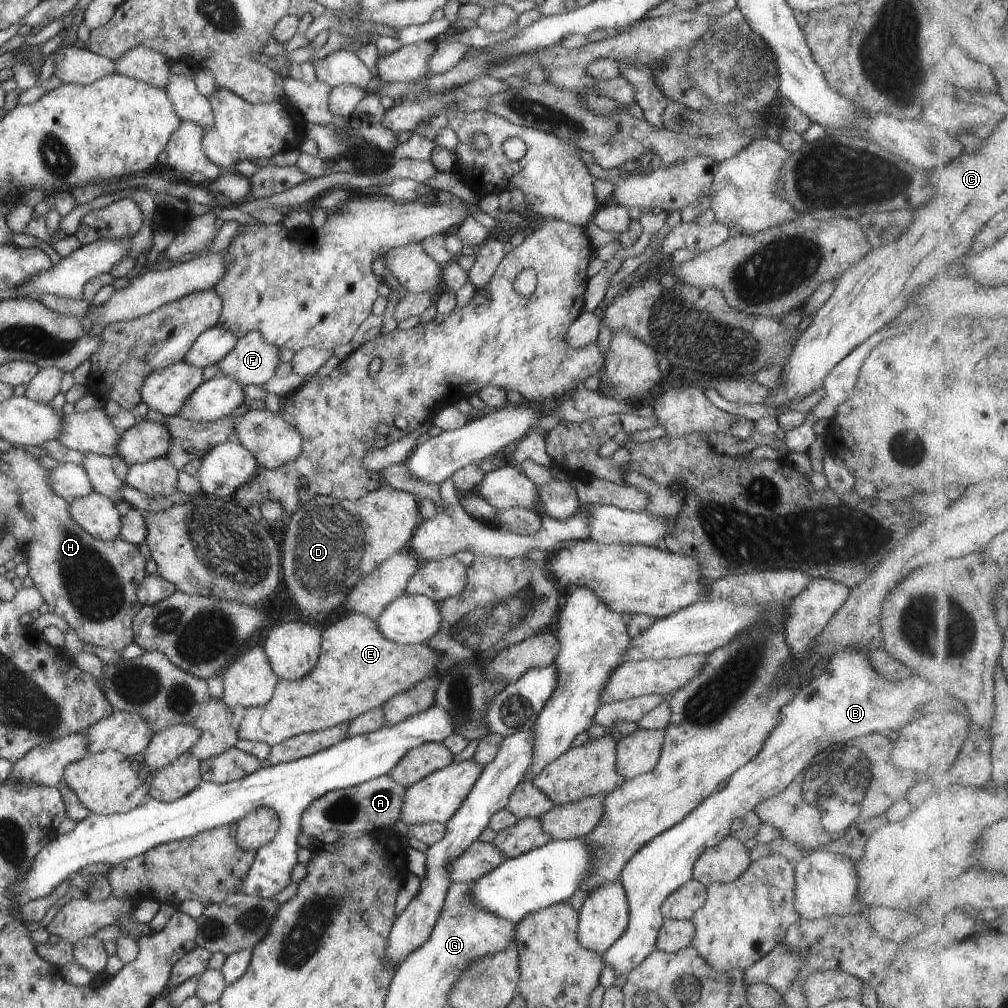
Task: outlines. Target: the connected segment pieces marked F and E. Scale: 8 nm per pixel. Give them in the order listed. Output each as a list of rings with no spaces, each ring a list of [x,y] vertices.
[[[249,332],[240,337],[234,348],[217,362],[218,372],[243,386],[262,385],[276,374],[276,367],[281,361],[280,351],[276,345],[268,344],[260,332]]]
[[[349,613],[340,618],[335,624],[321,631],[321,637],[320,656],[312,672],[295,681],[279,679],[272,698],[266,704],[247,708],[237,728],[240,740],[255,740],[275,745],[300,733],[348,723],[373,708],[382,707],[389,698],[412,688],[423,678],[442,673],[438,668],[442,660],[439,652],[422,643],[403,645],[388,640],[381,635],[375,619],[362,613]]]

